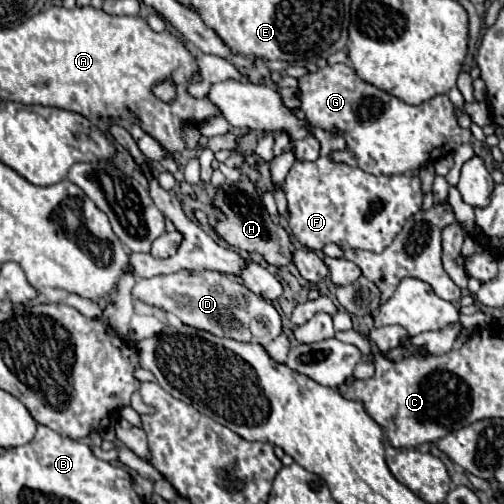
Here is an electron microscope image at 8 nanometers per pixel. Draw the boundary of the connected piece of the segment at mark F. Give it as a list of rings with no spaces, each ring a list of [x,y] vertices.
[[[319,157],[317,161],[295,161],[289,169],[285,183],[281,185],[287,205],[289,205],[289,227],[297,241],[311,251],[323,249],[327,243],[337,243],[341,249],[369,249],[381,253],[395,235],[401,231],[403,223],[421,209],[423,191],[417,175],[371,175],[359,167],[347,163],[335,163],[329,157]]]

